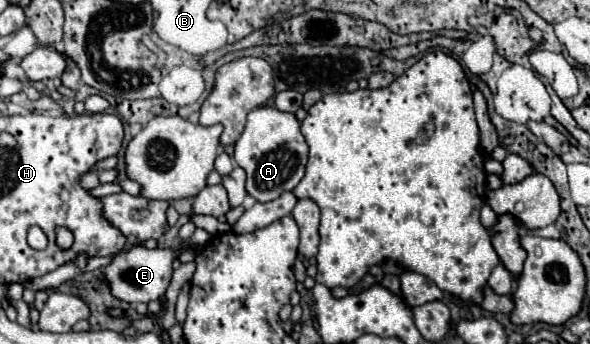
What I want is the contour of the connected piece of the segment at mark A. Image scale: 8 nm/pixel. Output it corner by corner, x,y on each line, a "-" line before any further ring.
265,105
265,107
253,109
247,115
245,131
241,133
241,137
235,143
235,161
247,173
247,193
253,195
257,201
261,201
261,203
273,201
283,191
293,191
299,185
301,177
305,175
307,159
309,159
309,145
305,143
303,133
301,133
301,123
297,121
297,117
293,113
285,113
285,111
279,111
277,107

